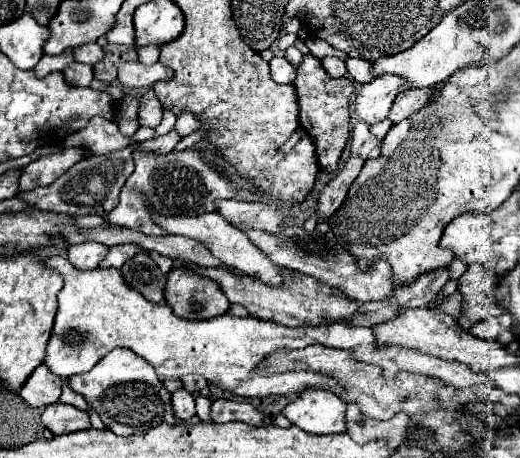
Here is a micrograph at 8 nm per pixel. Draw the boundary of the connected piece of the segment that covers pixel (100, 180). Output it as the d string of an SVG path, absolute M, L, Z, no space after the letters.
M134 145L114 151L114 153L108 153L108 155L102 155L102 157L82 159L76 165L72 165L62 177L58 177L52 185L32 189L30 193L18 195L18 197L28 201L30 205L42 209L42 211L64 213L72 219L84 217L84 215L96 215L96 213L100 217L104 217L118 203L120 189L122 189L124 181L130 177L130 173L134 171L132 149L134 149Z

